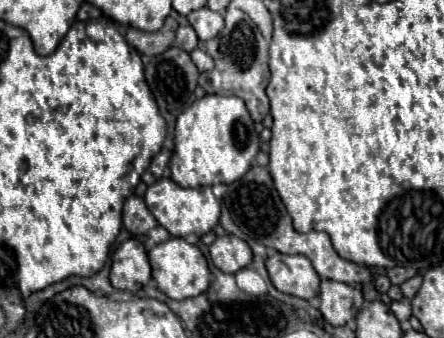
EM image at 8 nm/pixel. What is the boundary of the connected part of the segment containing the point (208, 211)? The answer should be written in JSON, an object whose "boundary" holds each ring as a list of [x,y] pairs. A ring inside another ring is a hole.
{"boundary":[[[162,178],[146,190],[144,200],[150,212],[154,214],[154,218],[158,220],[158,224],[164,226],[172,236],[180,236],[180,238],[186,238],[188,234],[204,236],[218,224],[218,218],[220,218],[220,202],[214,198],[210,186],[202,186],[202,190],[182,188],[174,180]]]}

